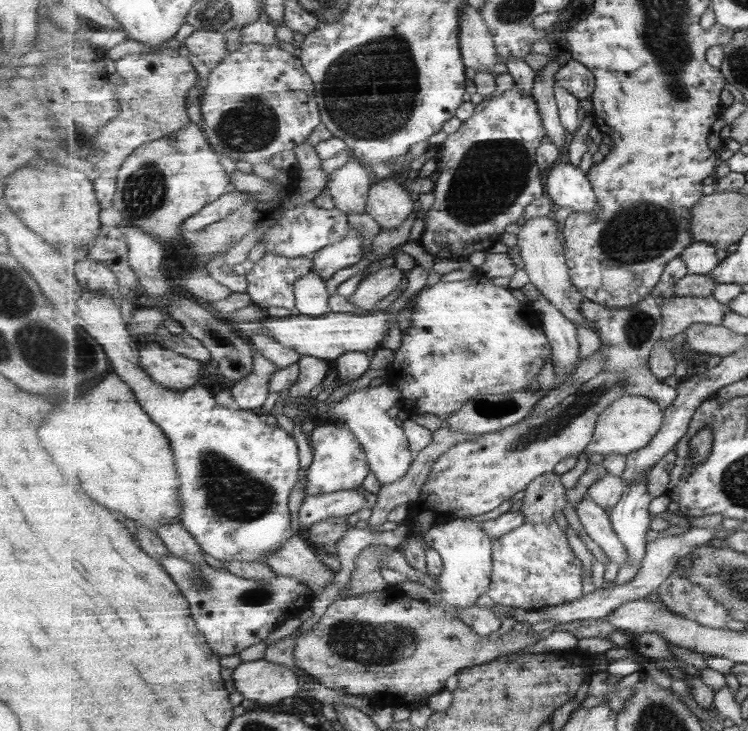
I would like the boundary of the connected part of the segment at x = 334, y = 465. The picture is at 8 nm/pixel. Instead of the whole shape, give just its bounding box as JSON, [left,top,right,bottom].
[306,422,370,496]

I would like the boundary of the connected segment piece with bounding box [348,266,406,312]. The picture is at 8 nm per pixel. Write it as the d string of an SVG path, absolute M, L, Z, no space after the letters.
M394 266L383 267L368 273L348 300L357 308L372 312L383 298L399 288L403 278L406 278L405 271Z

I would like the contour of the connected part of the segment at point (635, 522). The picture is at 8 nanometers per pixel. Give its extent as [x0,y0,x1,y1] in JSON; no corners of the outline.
[609,473,653,585]

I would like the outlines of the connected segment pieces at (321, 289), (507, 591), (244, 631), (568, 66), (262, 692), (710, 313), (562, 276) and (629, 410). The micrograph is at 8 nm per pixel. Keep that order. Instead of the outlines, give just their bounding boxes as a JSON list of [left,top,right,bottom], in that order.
[[295,272,331,316],[487,522,585,610],[161,552,315,656],[555,58,596,99],[232,658,301,704],[661,296,732,339],[517,216,591,328],[589,394,665,455]]

